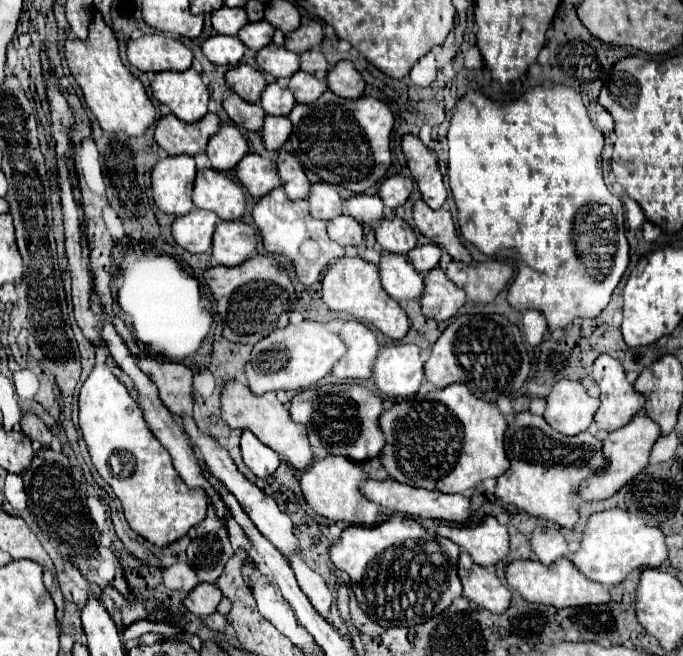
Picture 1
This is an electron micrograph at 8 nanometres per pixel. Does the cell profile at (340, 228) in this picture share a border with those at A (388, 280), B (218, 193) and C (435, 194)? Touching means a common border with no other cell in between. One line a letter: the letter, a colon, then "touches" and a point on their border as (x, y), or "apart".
A: apart
B: apart
C: apart

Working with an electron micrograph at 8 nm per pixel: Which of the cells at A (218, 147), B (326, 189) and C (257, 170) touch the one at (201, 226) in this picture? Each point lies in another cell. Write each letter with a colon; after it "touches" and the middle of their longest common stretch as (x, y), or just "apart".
A: apart
B: apart
C: apart

